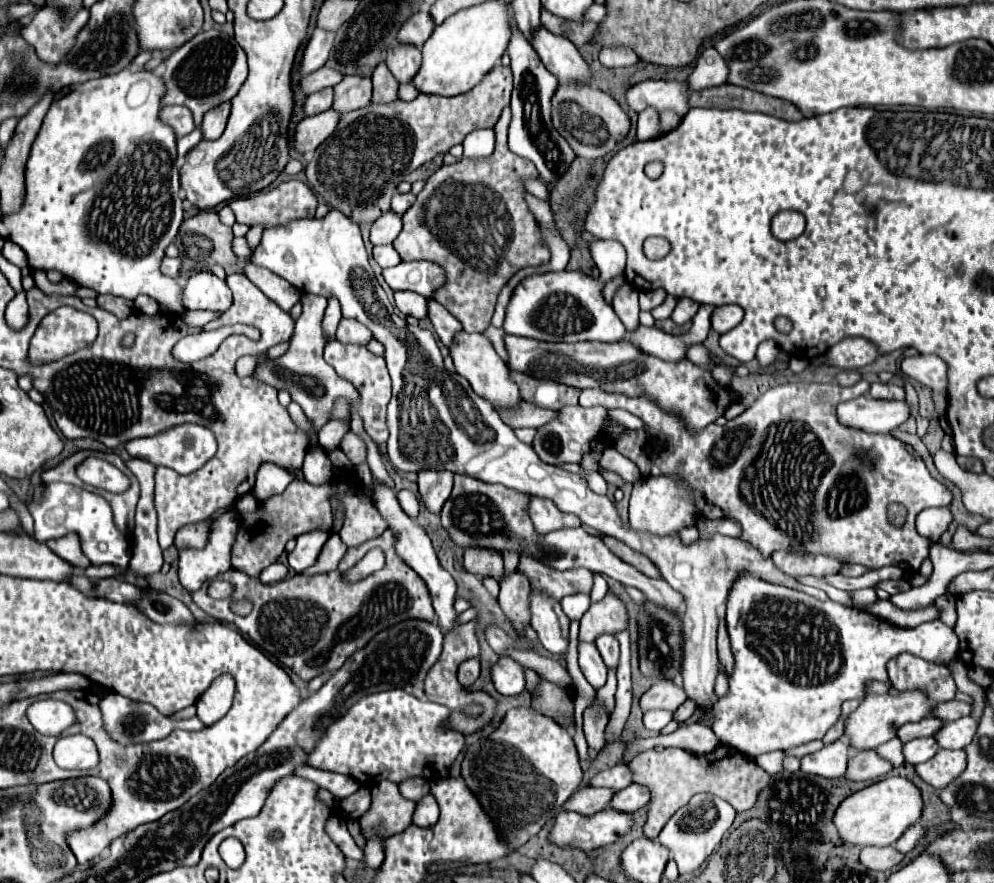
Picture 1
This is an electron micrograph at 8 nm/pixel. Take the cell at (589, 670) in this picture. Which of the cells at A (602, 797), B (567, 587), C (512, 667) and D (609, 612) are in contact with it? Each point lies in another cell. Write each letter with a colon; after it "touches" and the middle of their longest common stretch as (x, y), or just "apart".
A: apart
B: apart
C: apart
D: touches (586, 642)

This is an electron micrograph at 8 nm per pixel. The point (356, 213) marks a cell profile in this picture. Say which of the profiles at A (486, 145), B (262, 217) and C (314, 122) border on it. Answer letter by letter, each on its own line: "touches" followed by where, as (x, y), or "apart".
A: touches (475, 129)
B: touches (311, 188)
C: touches (330, 134)

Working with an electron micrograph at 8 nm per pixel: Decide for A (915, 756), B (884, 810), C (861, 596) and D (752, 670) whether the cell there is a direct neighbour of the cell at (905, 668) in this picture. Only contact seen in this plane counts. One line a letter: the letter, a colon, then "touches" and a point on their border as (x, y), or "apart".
A: apart
B: apart
C: apart
D: touches (913, 654)

